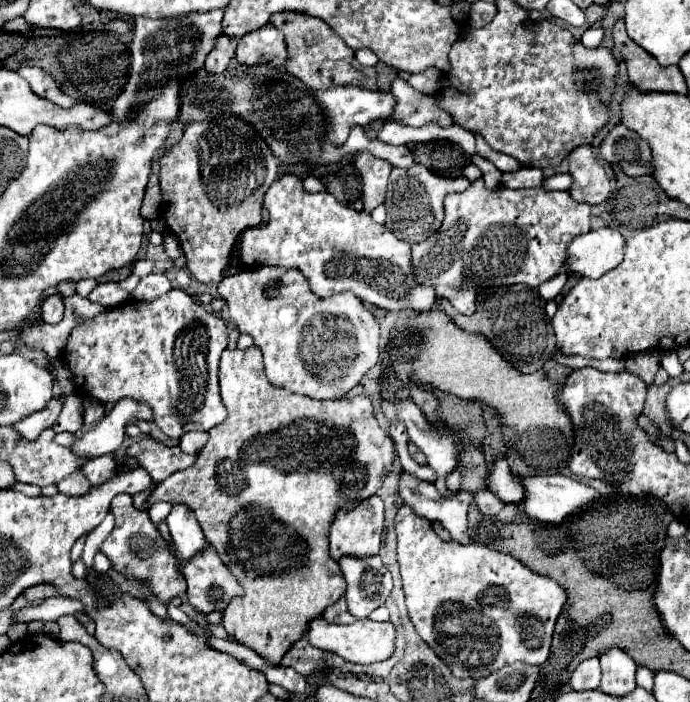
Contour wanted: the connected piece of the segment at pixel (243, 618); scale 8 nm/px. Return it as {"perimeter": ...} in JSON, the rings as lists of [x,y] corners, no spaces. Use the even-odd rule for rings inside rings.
{"perimeter":[[[250,347],[250,349],[244,349],[244,351],[240,351],[240,349],[224,349],[222,359],[220,359],[218,379],[220,379],[220,395],[222,395],[222,401],[224,401],[224,405],[228,409],[228,419],[208,431],[208,441],[198,451],[198,455],[196,455],[198,459],[196,459],[196,463],[192,467],[188,467],[184,471],[176,471],[170,477],[166,477],[162,483],[156,485],[152,495],[146,499],[146,507],[154,505],[158,501],[168,501],[172,505],[174,503],[184,503],[184,505],[188,505],[196,513],[196,519],[198,519],[206,539],[214,545],[218,555],[224,559],[224,563],[230,567],[230,571],[236,575],[236,579],[244,587],[244,595],[234,597],[232,603],[224,611],[224,617],[222,617],[224,629],[232,637],[236,637],[238,641],[242,641],[244,645],[254,649],[260,657],[270,659],[274,665],[278,665],[282,655],[286,653],[286,649],[304,635],[306,623],[310,619],[322,615],[322,611],[330,603],[336,603],[344,595],[346,581],[342,577],[340,565],[338,565],[338,561],[334,561],[328,555],[328,529],[330,529],[330,523],[334,519],[334,511],[338,507],[352,509],[360,501],[368,499],[370,495],[374,495],[382,487],[382,479],[388,475],[388,471],[390,471],[390,467],[394,463],[394,441],[386,435],[386,431],[376,421],[374,411],[372,411],[372,403],[364,395],[344,397],[344,399],[334,399],[334,401],[318,401],[318,399],[312,399],[312,397],[306,397],[306,395],[298,395],[298,393],[286,391],[282,387],[274,387],[266,379],[266,375],[264,375],[262,353],[256,347]],[[300,545],[304,545],[304,553],[302,555],[298,555],[298,551],[296,551],[296,547],[300,547]]]}

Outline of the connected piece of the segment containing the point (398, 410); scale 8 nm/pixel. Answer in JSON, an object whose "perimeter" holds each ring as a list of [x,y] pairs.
{"perimeter":[[[402,399],[402,401],[380,401],[380,409],[386,413],[388,419],[400,419],[406,429],[408,429],[408,435],[410,435],[410,441],[426,455],[428,459],[428,467],[436,473],[436,479],[434,479],[434,487],[438,489],[438,493],[444,497],[448,495],[448,487],[446,487],[446,475],[456,467],[456,455],[460,451],[460,447],[456,445],[454,437],[448,433],[448,435],[440,435],[436,429],[430,427],[428,419],[424,417],[424,413],[416,407],[416,403],[412,399]]]}

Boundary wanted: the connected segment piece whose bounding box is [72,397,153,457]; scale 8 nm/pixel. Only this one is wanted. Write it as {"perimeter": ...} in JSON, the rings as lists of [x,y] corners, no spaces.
{"perimeter":[[[130,397],[120,399],[110,415],[106,415],[92,431],[76,439],[72,449],[76,449],[76,455],[90,455],[90,457],[114,453],[112,449],[120,447],[122,443],[122,431],[124,425],[128,423],[128,417],[140,417],[140,413],[146,413],[147,421],[153,419],[152,409],[146,403],[140,403]]]}

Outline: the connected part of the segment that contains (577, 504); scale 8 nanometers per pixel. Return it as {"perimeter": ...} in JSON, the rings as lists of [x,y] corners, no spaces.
{"perimeter":[[[560,473],[548,475],[548,477],[528,477],[528,479],[520,479],[520,483],[522,483],[524,495],[526,495],[528,517],[542,521],[542,523],[562,523],[562,519],[576,513],[578,509],[586,509],[586,507],[592,507],[594,503],[602,501],[602,495],[596,489],[592,489],[572,477],[564,477]]]}

